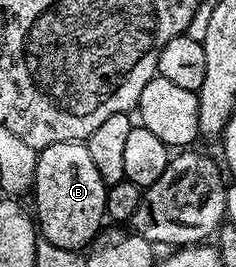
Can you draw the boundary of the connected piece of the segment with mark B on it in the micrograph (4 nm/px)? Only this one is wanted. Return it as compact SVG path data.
M84 141L51 144L39 151L31 199L37 205L35 222L46 242L59 248L84 251L101 233L105 216L103 176L99 176L91 152Z

